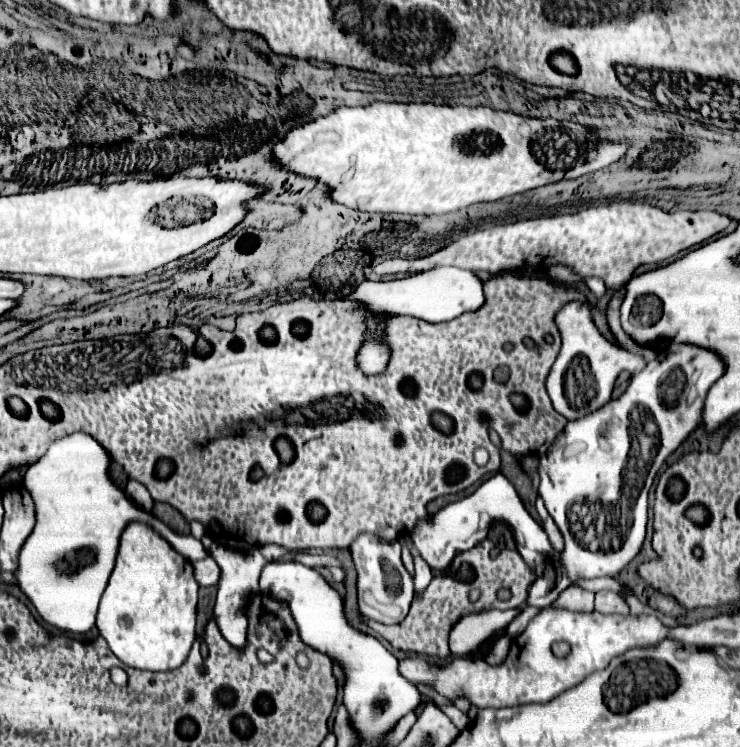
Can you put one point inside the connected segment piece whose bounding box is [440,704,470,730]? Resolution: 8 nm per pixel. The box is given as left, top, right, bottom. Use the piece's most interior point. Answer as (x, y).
(460, 720)

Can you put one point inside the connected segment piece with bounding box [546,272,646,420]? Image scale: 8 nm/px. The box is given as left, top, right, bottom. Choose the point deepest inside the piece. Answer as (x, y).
(581, 380)

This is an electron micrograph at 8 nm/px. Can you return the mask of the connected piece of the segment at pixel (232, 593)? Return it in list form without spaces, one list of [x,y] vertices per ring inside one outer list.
[[[214,542],[210,546],[210,556],[220,566],[220,580],[218,580],[218,596],[214,606],[214,620],[222,632],[222,636],[234,646],[236,650],[242,650],[246,646],[246,632],[248,632],[248,602],[252,596],[252,590],[258,590],[258,578],[262,568],[266,566],[266,558],[258,548],[252,550],[236,550],[222,546]]]

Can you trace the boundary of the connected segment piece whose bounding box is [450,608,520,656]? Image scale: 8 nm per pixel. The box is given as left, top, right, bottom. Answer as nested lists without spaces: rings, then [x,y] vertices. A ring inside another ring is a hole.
[[[484,610],[460,618],[450,630],[450,650],[464,656],[476,650],[482,642],[500,634],[520,614],[520,610]]]

